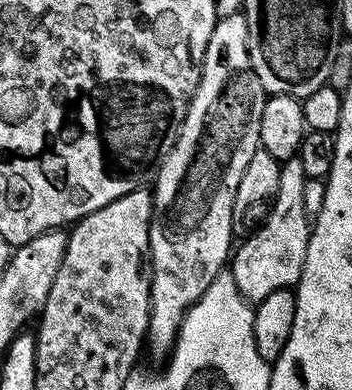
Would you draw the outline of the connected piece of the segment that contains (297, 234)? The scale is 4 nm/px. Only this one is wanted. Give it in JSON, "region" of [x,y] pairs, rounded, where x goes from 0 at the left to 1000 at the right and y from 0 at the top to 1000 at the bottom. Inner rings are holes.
{"region":[[[838,400],[804,415],[795,482],[767,523],[764,549],[741,577],[690,618],[702,621],[679,641],[673,633],[662,644],[648,697],[665,710],[676,746],[713,779],[750,769],[750,759],[767,756],[770,749],[844,736],[852,708],[864,697],[864,656],[875,646],[875,615],[886,587],[886,569],[866,554],[869,467],[872,451],[864,431],[852,431],[847,403]]]}

